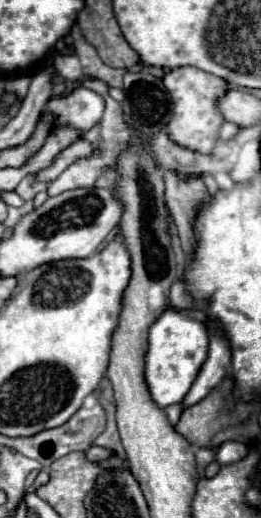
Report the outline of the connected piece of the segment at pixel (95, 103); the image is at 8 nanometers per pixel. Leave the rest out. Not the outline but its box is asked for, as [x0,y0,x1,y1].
[46,88,104,132]

